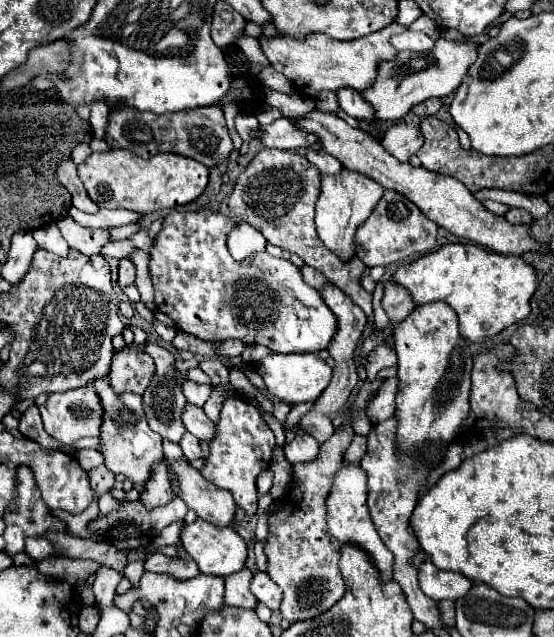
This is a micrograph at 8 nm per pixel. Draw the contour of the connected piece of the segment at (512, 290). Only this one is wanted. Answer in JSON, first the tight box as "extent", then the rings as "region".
{"extent":[394,243,538,343],"region":[[[452,243],[452,245],[440,247],[434,253],[426,253],[410,263],[400,265],[398,271],[394,273],[394,281],[412,293],[416,305],[438,301],[438,299],[446,301],[460,317],[462,337],[476,343],[476,341],[486,339],[488,335],[492,337],[492,335],[500,333],[502,329],[522,321],[530,315],[530,297],[538,289],[536,273],[538,271],[532,265],[528,265],[520,255],[500,255],[500,253],[494,253],[494,251],[474,245],[474,243]]]}

